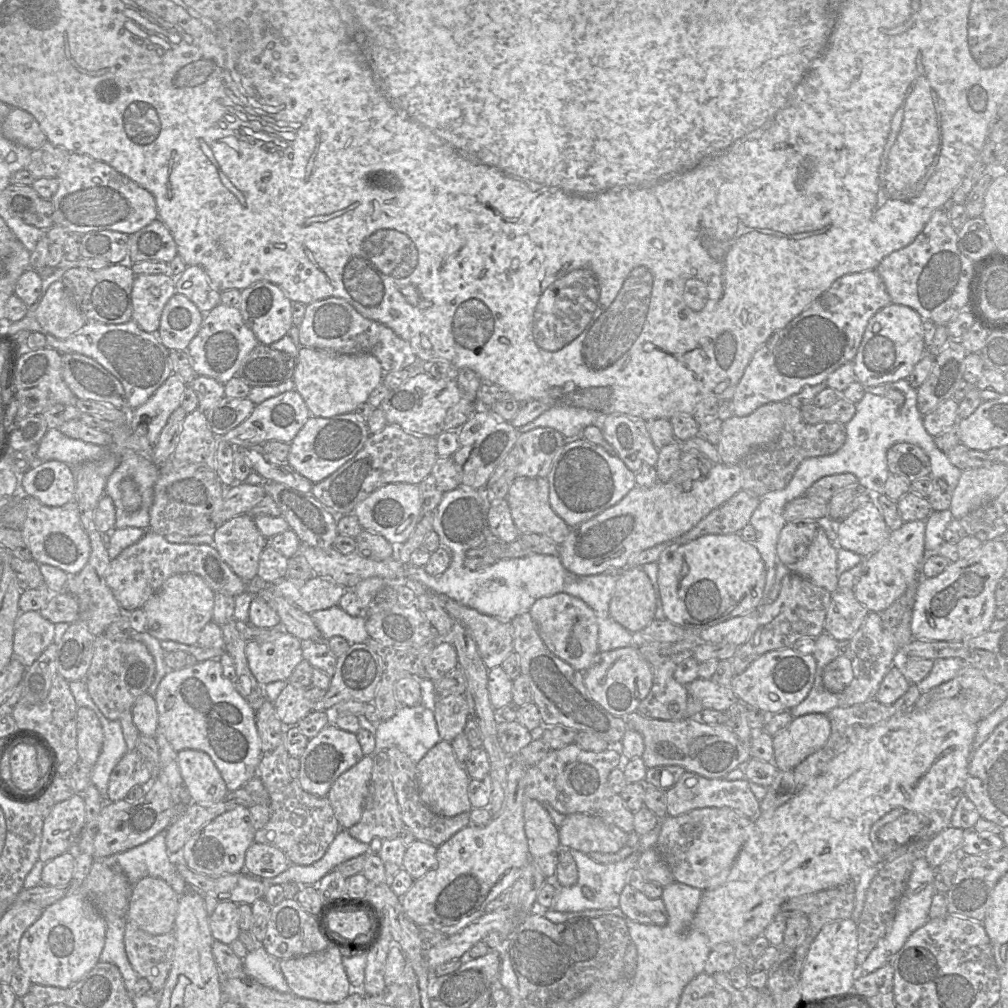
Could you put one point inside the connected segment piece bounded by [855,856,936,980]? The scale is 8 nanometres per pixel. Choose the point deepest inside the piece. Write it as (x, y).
(912, 912)

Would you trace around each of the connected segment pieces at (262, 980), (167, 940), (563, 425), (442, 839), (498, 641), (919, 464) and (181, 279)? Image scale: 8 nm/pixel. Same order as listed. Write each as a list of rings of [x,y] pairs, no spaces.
[[[263,947],[247,952],[243,963],[244,972],[260,984],[281,993],[290,992],[280,968],[280,959],[268,954]]]
[[[127,921],[124,932],[125,951],[133,970],[145,978],[153,993],[162,993],[173,963],[173,931],[151,935]]]
[[[554,404],[532,422],[517,428],[526,433],[538,427],[549,427],[560,432],[566,440],[581,437],[584,428],[599,425],[604,414],[594,410],[564,404]]]
[[[396,747],[387,749],[386,753],[389,762],[389,774],[404,826],[411,830],[416,840],[430,843],[438,848],[461,829],[470,825],[470,812],[463,812],[453,817],[443,817],[432,812],[420,799],[416,784],[416,764]]]
[[[442,598],[442,605],[454,621],[461,622],[469,629],[476,642],[480,656],[489,670],[496,666],[501,666],[507,656],[514,652],[513,627],[511,622],[501,622],[496,618],[482,614],[475,609],[448,598]]]
[[[902,442],[887,451],[887,465],[891,474],[910,482],[931,475],[931,463],[926,452],[918,445]]]
[[[187,266],[180,276],[174,278],[176,292],[191,300],[203,314],[221,303],[221,292],[212,285],[200,266]]]

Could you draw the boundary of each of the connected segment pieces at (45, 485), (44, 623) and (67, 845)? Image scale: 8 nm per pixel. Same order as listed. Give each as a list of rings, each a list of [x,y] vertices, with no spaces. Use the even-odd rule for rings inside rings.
[[[58,460],[42,462],[20,476],[19,492],[46,506],[62,506],[74,500],[74,468]]]
[[[39,611],[20,612],[14,624],[13,656],[24,667],[32,665],[45,648],[53,642],[55,624],[45,619]]]
[[[83,794],[56,803],[43,821],[39,860],[46,863],[68,851],[74,851],[76,860],[76,843],[85,824]]]

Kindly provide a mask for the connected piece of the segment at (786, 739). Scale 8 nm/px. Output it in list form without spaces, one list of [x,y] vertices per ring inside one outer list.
[[[824,713],[794,717],[789,725],[772,736],[774,765],[780,771],[792,770],[825,744],[830,730],[830,721]]]

